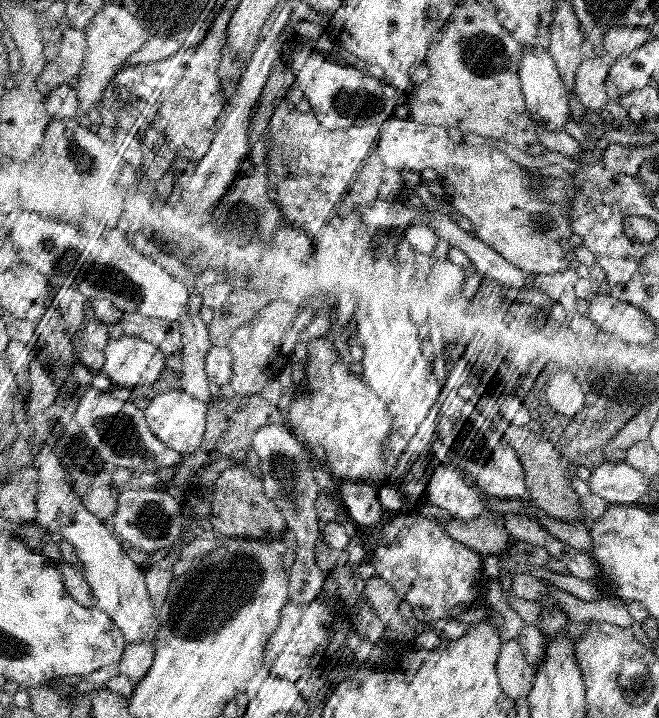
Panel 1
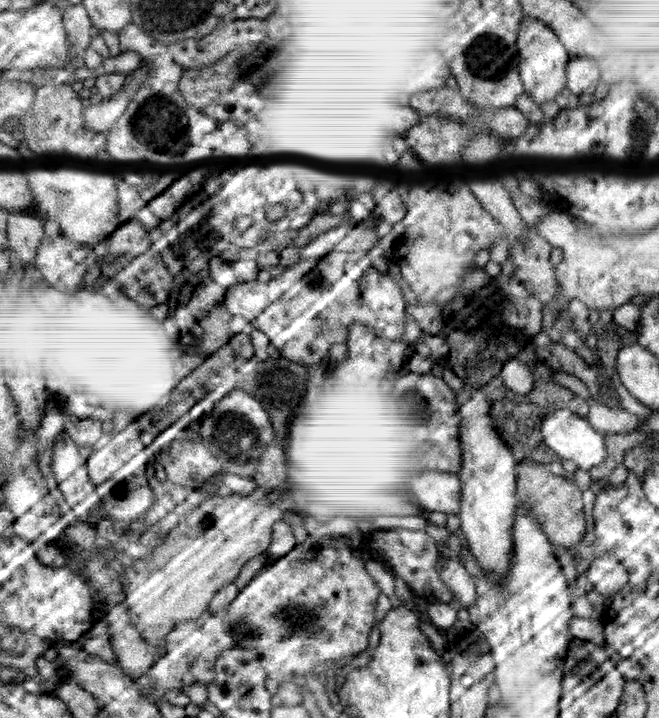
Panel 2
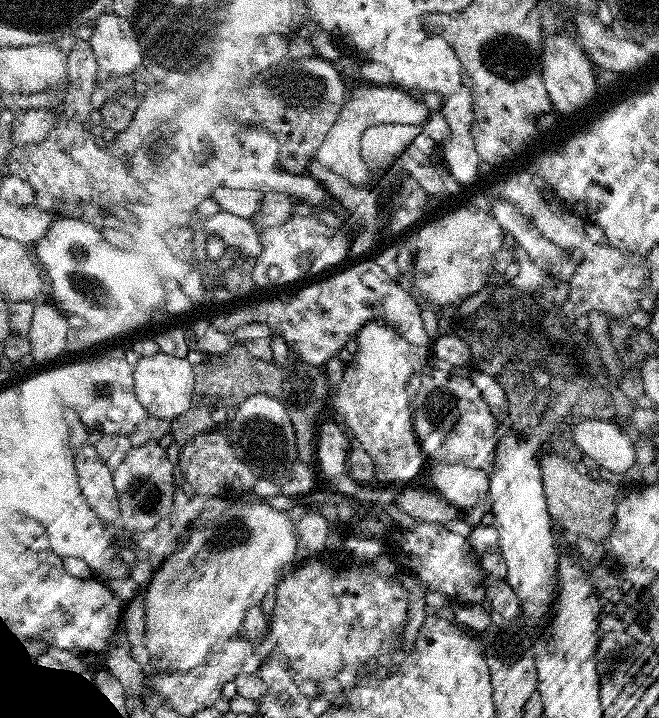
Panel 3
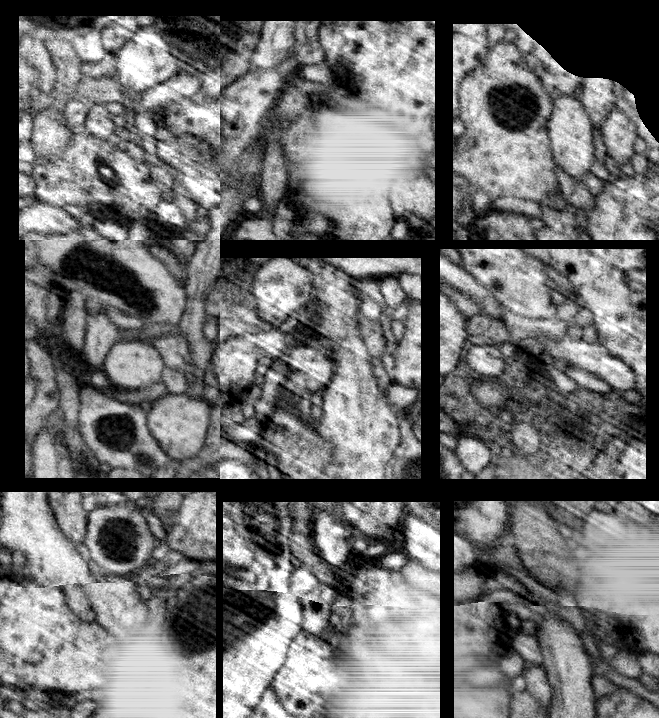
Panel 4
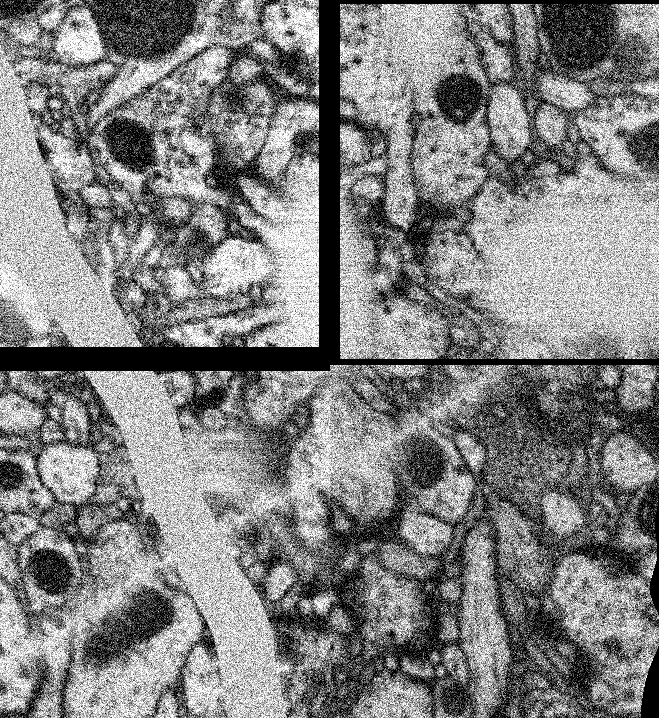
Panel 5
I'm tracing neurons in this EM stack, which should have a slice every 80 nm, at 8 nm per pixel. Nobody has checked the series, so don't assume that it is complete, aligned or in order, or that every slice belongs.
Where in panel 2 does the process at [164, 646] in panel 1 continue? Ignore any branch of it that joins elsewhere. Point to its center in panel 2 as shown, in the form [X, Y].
[175, 584]

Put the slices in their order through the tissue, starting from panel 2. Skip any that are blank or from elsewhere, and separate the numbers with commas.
2, 3, 5, 4, 1

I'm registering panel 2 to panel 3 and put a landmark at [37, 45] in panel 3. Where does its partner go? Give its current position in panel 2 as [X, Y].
[31, 10]

